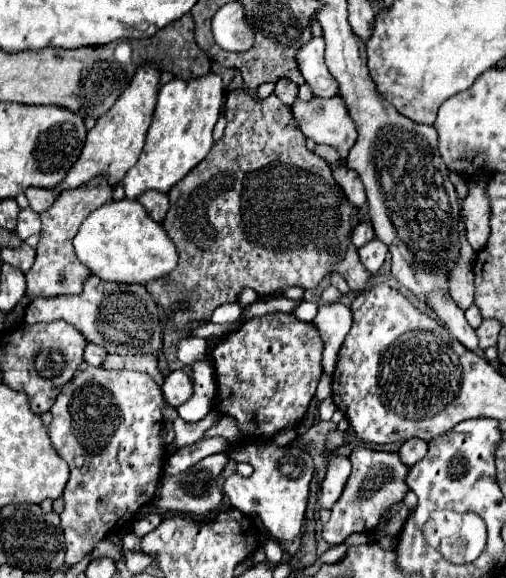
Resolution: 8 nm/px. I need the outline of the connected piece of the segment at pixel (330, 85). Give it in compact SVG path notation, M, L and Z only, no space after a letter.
M314 36L306 46L302 46L296 60L298 60L300 72L306 84L312 88L316 96L332 98L338 94L338 82L324 64L324 38L322 36Z

